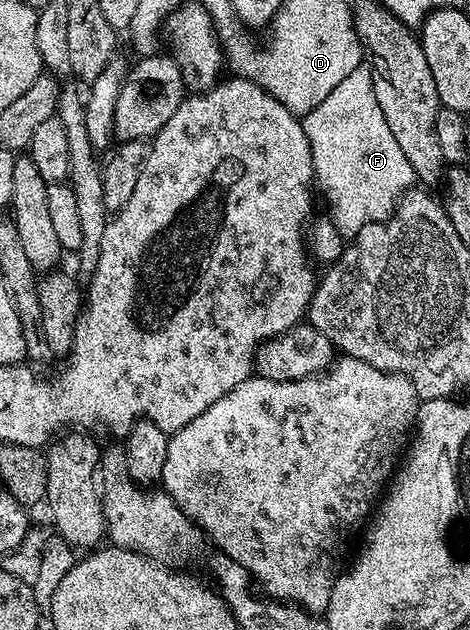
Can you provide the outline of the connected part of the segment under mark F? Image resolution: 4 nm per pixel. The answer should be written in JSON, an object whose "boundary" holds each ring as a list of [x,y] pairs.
{"boundary":[[[362,65],[352,71],[314,111],[303,114],[301,121],[311,143],[313,172],[328,193],[336,227],[344,233],[355,233],[362,226],[388,218],[404,193],[415,184],[416,176],[378,106],[371,70]]]}

